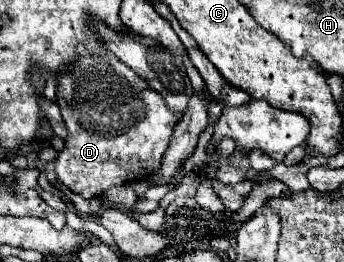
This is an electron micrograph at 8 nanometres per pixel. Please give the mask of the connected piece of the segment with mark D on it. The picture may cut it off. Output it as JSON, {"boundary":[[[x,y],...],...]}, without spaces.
{"boundary":[[[78,45],[78,61],[58,79],[56,103],[68,127],[68,139],[64,143],[66,147],[56,159],[56,173],[58,179],[74,193],[82,195],[84,199],[92,199],[102,195],[112,185],[126,185],[160,169],[162,155],[172,137],[172,127],[176,125],[176,117],[166,107],[164,99],[114,53],[106,51],[104,55],[94,57],[82,45]]]}

